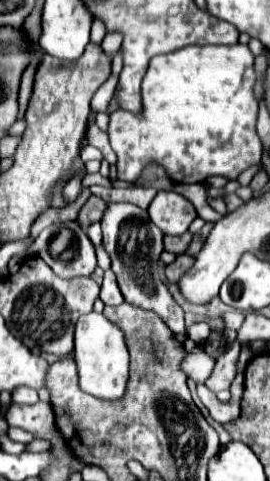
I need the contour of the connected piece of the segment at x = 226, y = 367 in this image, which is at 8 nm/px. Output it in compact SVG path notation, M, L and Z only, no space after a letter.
M235 341L235 343L229 343L225 347L225 353L217 359L215 363L215 369L211 373L211 377L207 379L207 387L211 391L219 391L219 389L229 389L235 373L237 373L237 357L239 357L239 351L241 351L241 345Z

